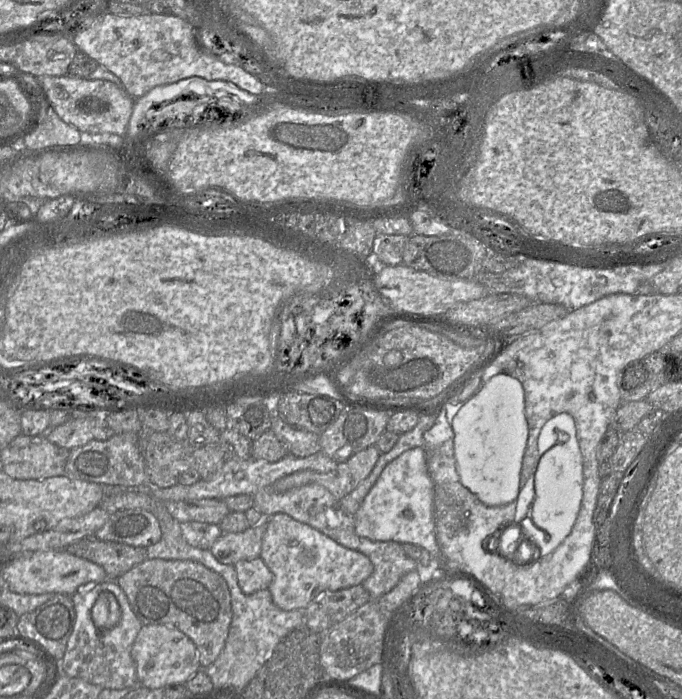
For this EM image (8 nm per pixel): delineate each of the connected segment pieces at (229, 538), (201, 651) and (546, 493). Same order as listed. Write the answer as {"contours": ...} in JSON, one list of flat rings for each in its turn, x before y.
{"contours":[[[267,518,240,533,223,533,209,549,221,563,235,565,241,560,260,558]],[[146,559,119,576,116,582,127,596,131,609,143,625,166,625,187,635,195,644,201,668,208,667,225,646,232,621,231,595,224,578,191,560]],[[557,414,549,419,542,426,539,436,539,464,535,476,530,476,519,492,514,523,520,525,526,541,538,547,539,556,547,556,565,540,575,524,582,502,584,480,575,422,569,414]]]}

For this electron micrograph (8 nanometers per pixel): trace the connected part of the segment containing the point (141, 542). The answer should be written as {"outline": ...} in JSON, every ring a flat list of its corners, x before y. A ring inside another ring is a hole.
{"outline":[[125,509,112,513,94,537,102,541,147,548,160,541,162,530,152,512,145,509]]}

